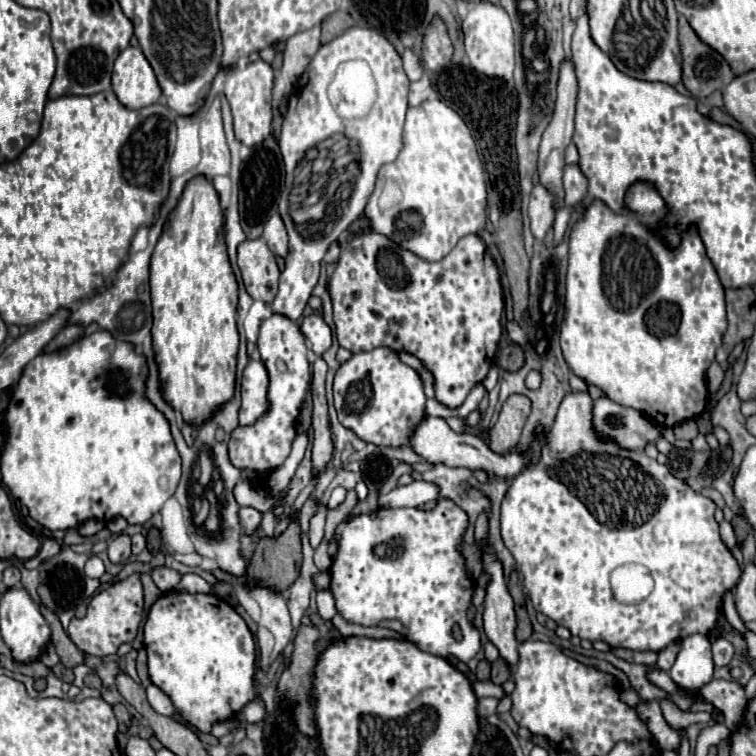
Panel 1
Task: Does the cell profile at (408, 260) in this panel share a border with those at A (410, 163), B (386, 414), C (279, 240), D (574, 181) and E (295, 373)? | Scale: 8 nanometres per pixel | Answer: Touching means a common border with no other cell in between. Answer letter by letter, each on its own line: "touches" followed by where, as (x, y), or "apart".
A: touches (414, 252)
B: touches (377, 347)
C: apart
D: apart
E: apart

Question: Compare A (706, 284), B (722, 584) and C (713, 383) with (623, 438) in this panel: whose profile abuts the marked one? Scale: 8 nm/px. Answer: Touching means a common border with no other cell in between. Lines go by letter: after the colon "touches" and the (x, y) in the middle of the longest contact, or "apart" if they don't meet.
A: touches (638, 410)
B: touches (609, 437)
C: apart

